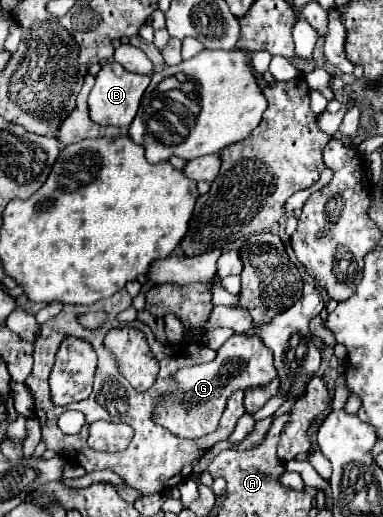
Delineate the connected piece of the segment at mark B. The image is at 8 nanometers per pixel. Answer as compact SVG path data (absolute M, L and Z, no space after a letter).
M108 62L106 66L102 66L102 70L96 74L96 84L88 96L88 108L90 108L90 118L96 124L110 124L110 126L118 126L122 130L128 130L128 126L132 124L132 118L138 112L140 106L140 98L144 94L144 90L150 84L150 74L134 74L134 72L126 72L118 62Z

